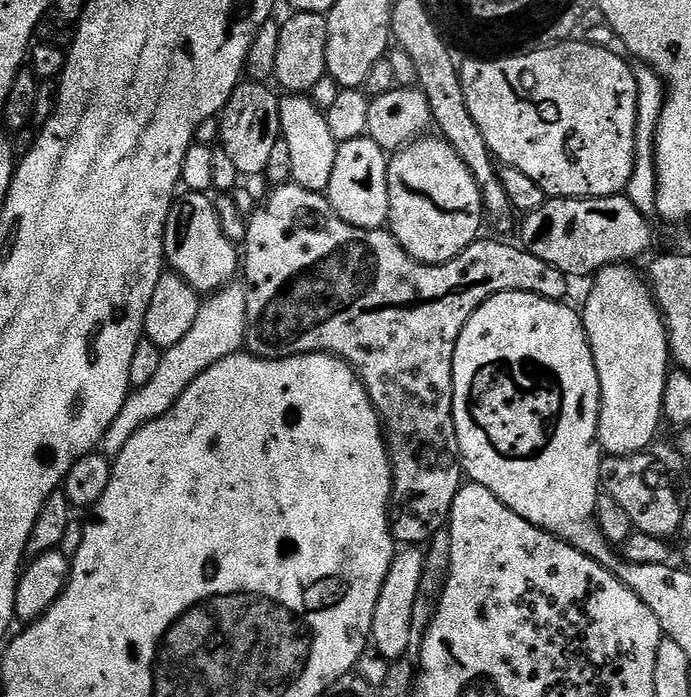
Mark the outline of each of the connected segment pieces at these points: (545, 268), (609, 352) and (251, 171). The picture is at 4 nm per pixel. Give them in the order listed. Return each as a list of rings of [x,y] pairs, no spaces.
[[[291,182],[275,185],[271,191],[268,201],[256,213],[248,216],[248,229],[242,245],[242,280],[244,276],[243,283],[246,285],[248,294],[246,318],[250,329],[251,351],[265,358],[305,356],[308,352],[327,352],[333,356],[339,356],[354,369],[360,381],[364,383],[364,389],[368,391],[370,402],[376,407],[376,413],[380,415],[382,427],[386,433],[388,457],[392,460],[392,503],[390,505],[392,539],[400,546],[427,545],[433,536],[445,531],[452,514],[454,498],[466,480],[464,466],[460,463],[458,434],[454,426],[454,370],[452,369],[456,343],[466,322],[470,322],[472,315],[499,292],[529,292],[547,300],[563,301],[564,295],[568,292],[569,277],[564,276],[562,270],[550,266],[550,262],[542,262],[542,258],[538,258],[527,247],[517,246],[515,243],[514,245],[503,244],[500,240],[484,240],[485,238],[477,238],[471,246],[462,250],[462,254],[458,254],[450,262],[421,264],[419,260],[414,260],[409,256],[408,251],[401,246],[391,231],[384,228],[350,226],[341,216],[337,216],[325,193],[311,192]]]
[[[627,263],[612,264],[597,272],[591,277],[590,284],[592,289],[588,292],[588,301],[582,307],[582,319],[584,329],[590,342],[590,350],[594,358],[594,366],[598,370],[598,382],[600,383],[600,441],[601,449],[609,456],[636,456],[640,452],[651,449],[652,439],[656,436],[660,424],[664,420],[664,391],[666,390],[666,378],[670,371],[670,349],[668,346],[668,327],[664,325],[664,315],[660,313],[660,307],[657,306],[655,298],[652,296],[652,289],[645,277],[635,272],[635,267]]]
[[[241,82],[230,94],[220,121],[219,147],[234,162],[241,177],[264,174],[267,170],[274,142],[280,139],[280,102],[281,97],[271,92],[268,84]]]

